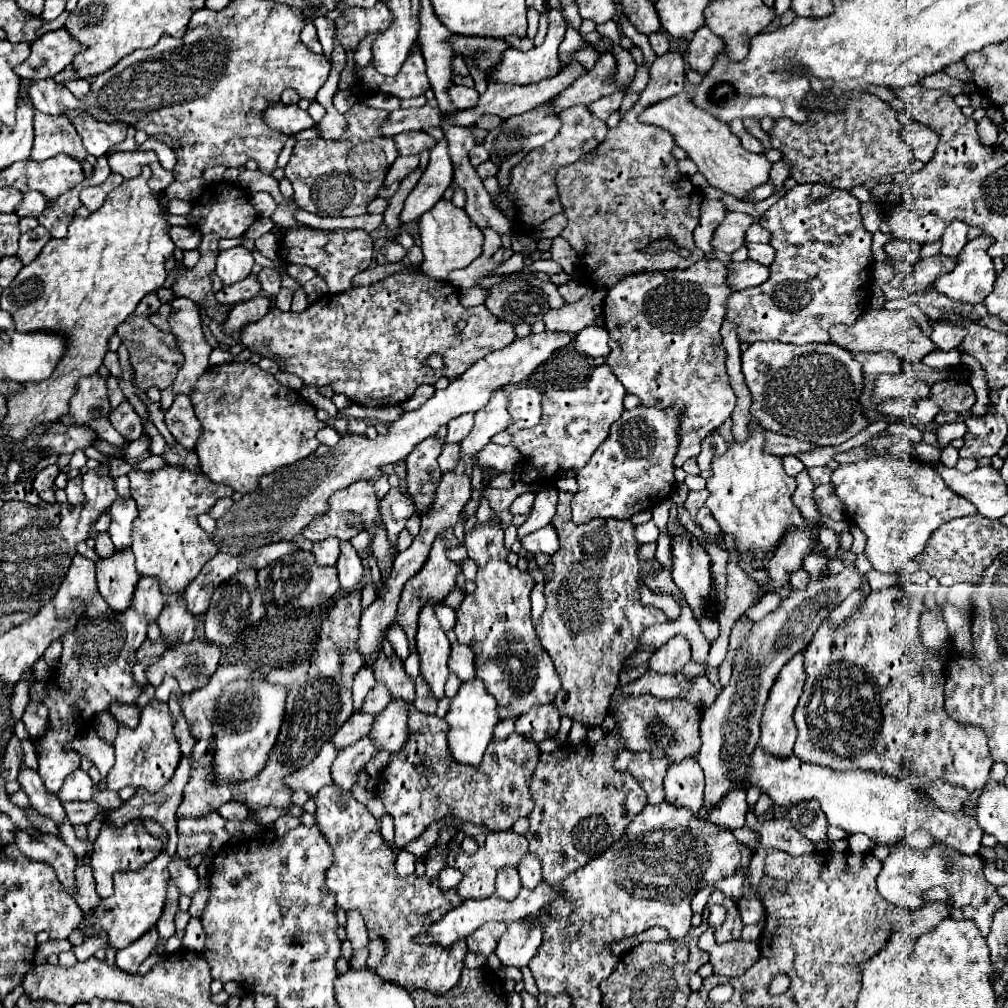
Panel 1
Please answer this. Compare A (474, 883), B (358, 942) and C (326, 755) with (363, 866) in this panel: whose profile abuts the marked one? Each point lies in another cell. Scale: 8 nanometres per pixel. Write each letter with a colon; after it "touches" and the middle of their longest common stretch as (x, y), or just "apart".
A: touches (459, 894)
B: touches (364, 923)
C: touches (322, 787)

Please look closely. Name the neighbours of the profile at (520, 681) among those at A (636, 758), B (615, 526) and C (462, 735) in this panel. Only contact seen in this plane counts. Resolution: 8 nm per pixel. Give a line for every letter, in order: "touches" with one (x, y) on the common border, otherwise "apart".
A: apart
B: touches (551, 659)
C: touches (491, 695)

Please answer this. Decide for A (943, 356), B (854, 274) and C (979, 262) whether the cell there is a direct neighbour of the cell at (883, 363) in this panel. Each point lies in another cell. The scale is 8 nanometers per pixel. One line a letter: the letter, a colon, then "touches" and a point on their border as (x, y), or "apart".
A: apart
B: apart
C: apart

